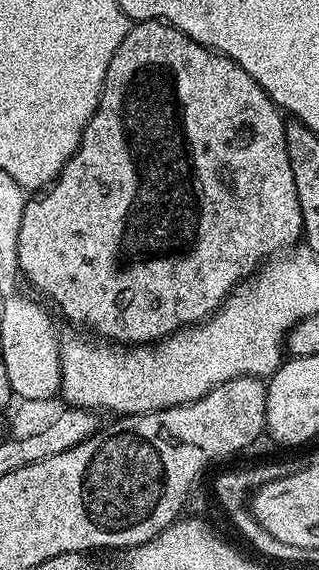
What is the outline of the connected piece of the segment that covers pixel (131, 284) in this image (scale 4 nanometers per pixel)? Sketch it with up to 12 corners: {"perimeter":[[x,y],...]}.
{"perimeter":[[136,22],[18,267],[126,347],[302,240],[282,110]]}

